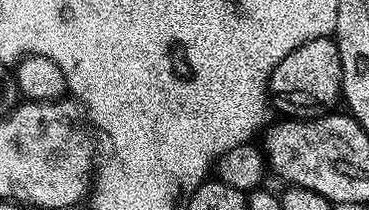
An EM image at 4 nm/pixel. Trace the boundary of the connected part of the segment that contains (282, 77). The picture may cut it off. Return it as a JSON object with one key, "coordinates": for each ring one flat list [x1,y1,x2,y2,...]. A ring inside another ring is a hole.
{"coordinates":[[320,37,311,39,311,43,303,43,269,77,269,91,274,98,277,97,285,105,293,109,313,109,309,111,321,111,326,107,333,107,342,96,341,60,339,59,339,47,333,37],[324,105,329,105,325,106]]}

